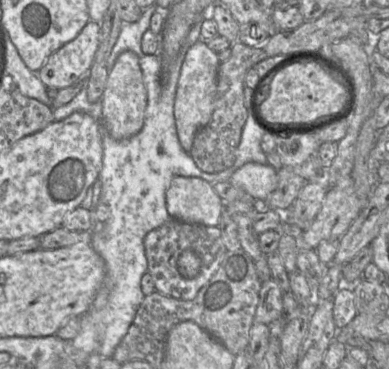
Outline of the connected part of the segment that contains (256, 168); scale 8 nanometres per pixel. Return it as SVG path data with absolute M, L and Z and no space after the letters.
M247 163L233 173L230 183L254 200L265 200L277 187L278 171L267 163Z

